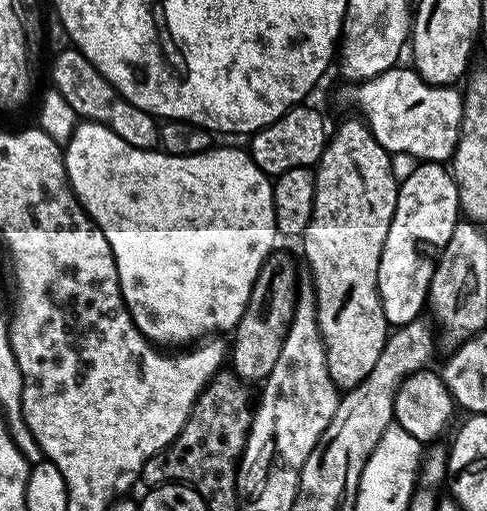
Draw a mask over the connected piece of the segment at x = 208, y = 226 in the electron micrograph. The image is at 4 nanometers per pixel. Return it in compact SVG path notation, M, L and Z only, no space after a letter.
M93 120L77 123L71 138L62 148L64 154L64 169L68 175L68 186L76 196L88 217L97 228L106 234L106 242L110 242L110 250L114 254L114 262L120 279L120 293L132 315L132 321L138 330L157 346L176 344L172 346L188 346L209 334L224 334L227 330L235 329L236 323L242 318L246 306L250 302L252 288L256 284L262 266L277 247L278 233L274 218L274 198L272 197L273 181L254 162L251 151L240 148L219 148L213 146L207 152L190 154L189 156L172 156L163 150L139 148L130 146L107 124L95 124Z

